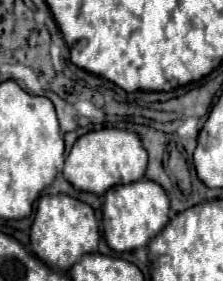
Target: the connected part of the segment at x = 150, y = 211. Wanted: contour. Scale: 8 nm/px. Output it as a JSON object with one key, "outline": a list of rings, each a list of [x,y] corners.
{"outline":[[[140,179],[136,183],[128,185],[114,185],[104,195],[104,211],[102,211],[102,223],[104,223],[104,239],[110,249],[114,251],[134,251],[140,247],[146,247],[148,241],[160,233],[160,229],[168,223],[168,211],[170,211],[170,197],[164,193],[156,181]]]}

